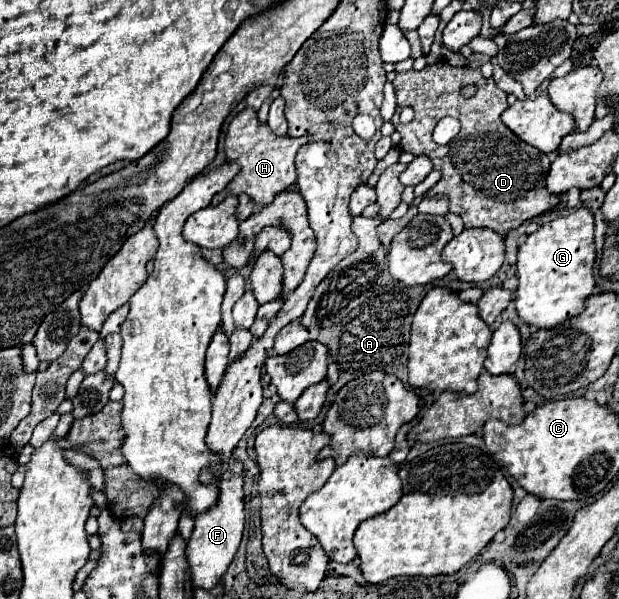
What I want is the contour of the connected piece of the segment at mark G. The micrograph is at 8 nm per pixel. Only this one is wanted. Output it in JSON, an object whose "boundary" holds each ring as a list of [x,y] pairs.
{"boundary":[[[584,207],[576,209],[572,215],[558,217],[528,235],[518,249],[516,263],[518,289],[514,291],[514,303],[518,317],[528,323],[530,329],[552,329],[578,315],[584,307],[584,299],[594,291],[594,257],[594,219]]]}

